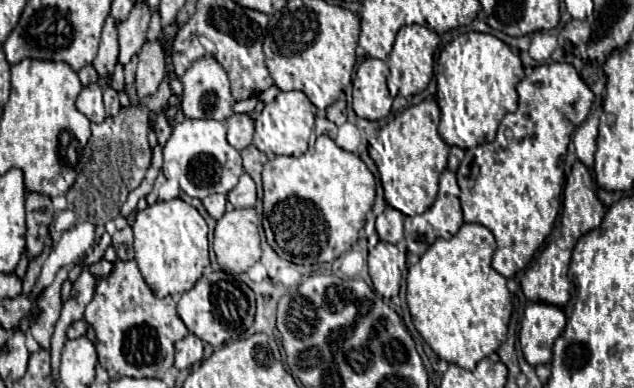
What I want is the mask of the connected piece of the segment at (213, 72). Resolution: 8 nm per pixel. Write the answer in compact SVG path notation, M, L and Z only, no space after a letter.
M215 58L197 60L181 76L181 82L185 86L181 110L187 118L213 118L223 122L233 116L229 78Z

